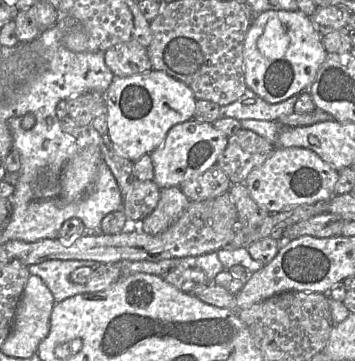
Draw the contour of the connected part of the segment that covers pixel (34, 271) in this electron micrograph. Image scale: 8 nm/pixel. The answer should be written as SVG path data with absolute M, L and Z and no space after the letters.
M47 260L28 266L30 274L40 277L53 294L56 303L77 294L86 293L85 284L76 284L70 280L71 273L79 267L93 269L102 263L91 260Z

